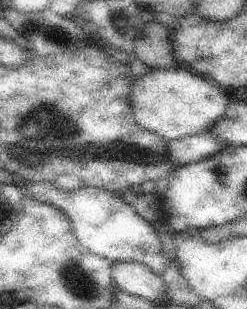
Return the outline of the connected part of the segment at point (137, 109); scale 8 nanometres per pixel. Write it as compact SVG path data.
M181 64L172 70L149 68L143 76L140 76L140 79L133 83L129 100L138 125L145 130L161 135L167 142L208 132L223 117L231 102L222 87L213 85Z

